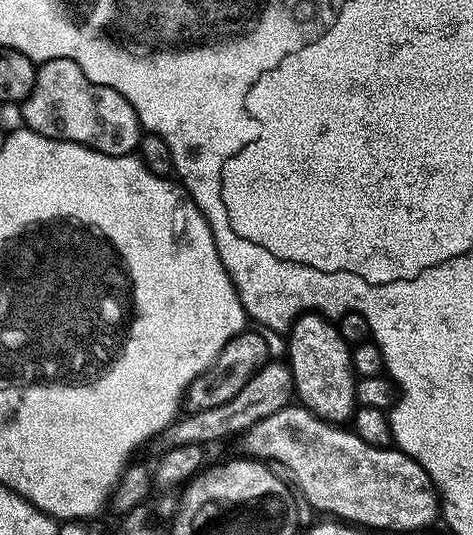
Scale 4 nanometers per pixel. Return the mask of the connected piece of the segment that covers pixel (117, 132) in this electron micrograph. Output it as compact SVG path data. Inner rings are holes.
M51 59L36 68L36 80L30 97L22 104L23 126L34 133L67 143L77 143L107 155L130 155L140 146L142 128L138 113L108 85L98 85L69 59Z

